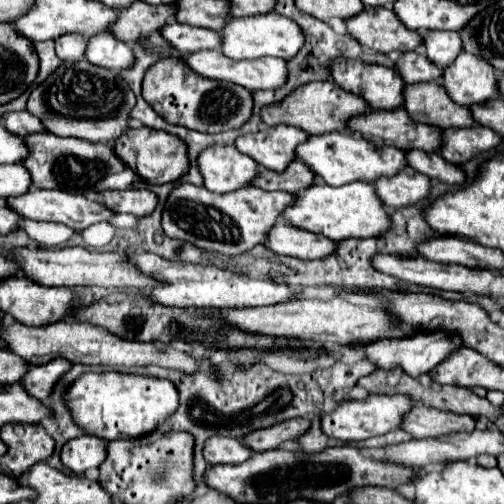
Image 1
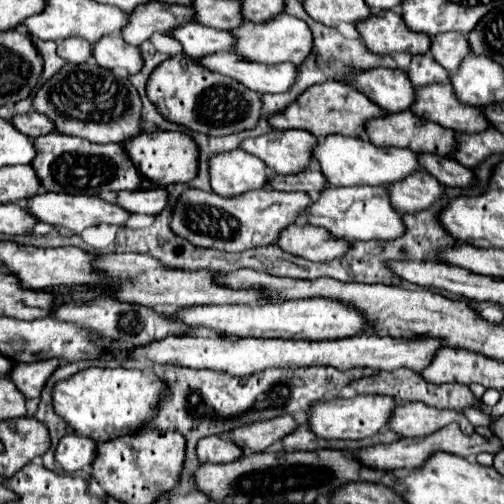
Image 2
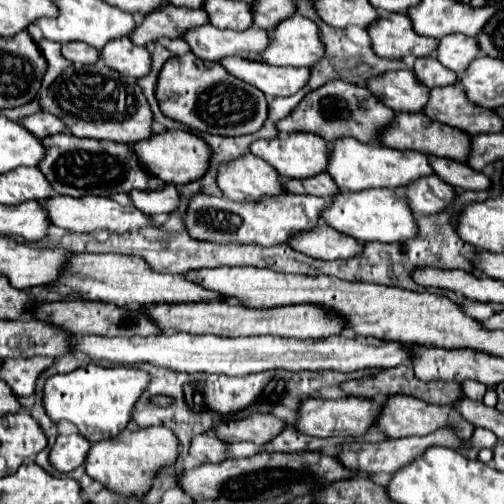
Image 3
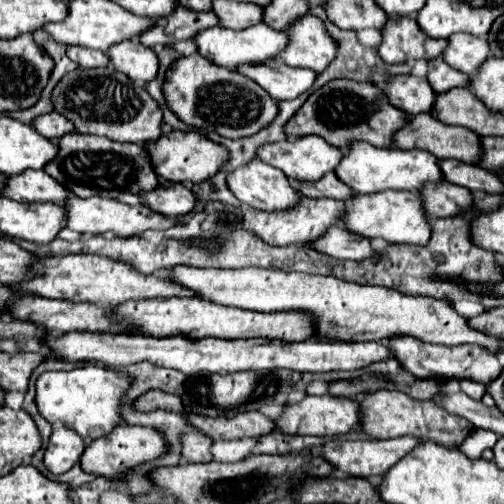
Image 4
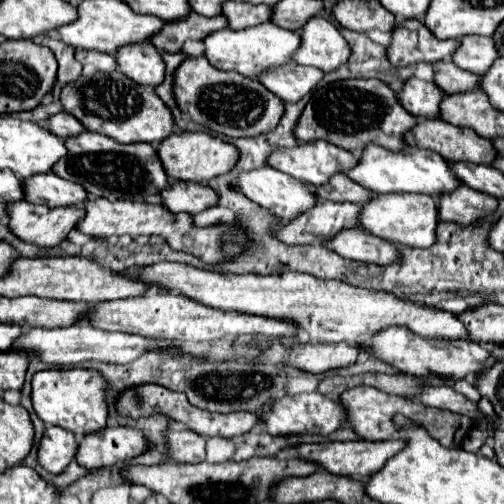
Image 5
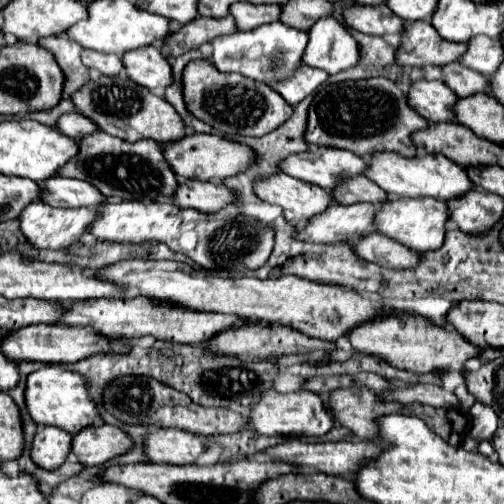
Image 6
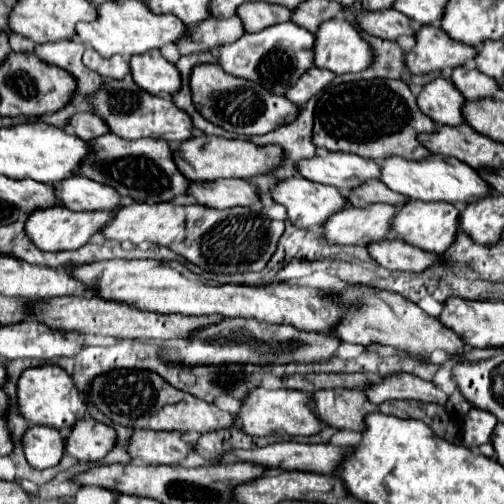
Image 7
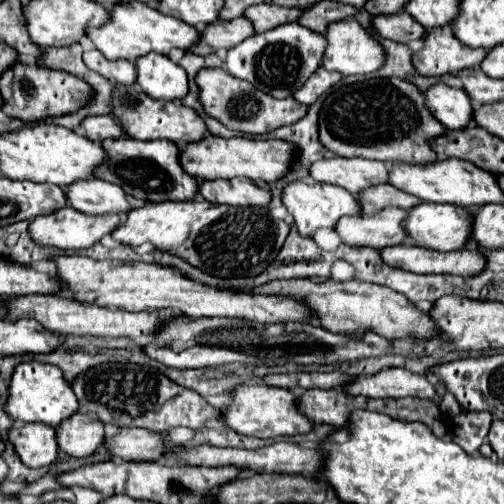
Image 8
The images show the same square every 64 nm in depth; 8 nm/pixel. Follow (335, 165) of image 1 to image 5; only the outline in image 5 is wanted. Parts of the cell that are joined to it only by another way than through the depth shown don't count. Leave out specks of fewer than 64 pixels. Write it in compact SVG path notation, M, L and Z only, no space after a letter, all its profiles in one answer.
M370 144L362 152L358 166L348 172L348 178L366 186L374 194L408 192L408 194L430 194L438 198L444 192L454 192L454 188L462 186L460 178L452 172L448 162L444 162L444 158L436 152L428 152L420 148L410 148L408 152L390 152L376 144Z

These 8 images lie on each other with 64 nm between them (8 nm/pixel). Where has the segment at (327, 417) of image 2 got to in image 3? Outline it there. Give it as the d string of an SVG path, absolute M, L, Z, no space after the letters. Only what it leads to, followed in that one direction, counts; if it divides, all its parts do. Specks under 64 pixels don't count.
M306 398L298 406L298 420L294 428L308 436L328 438L328 436L362 436L372 422L376 420L378 404L374 400L366 398L336 398L336 400L324 400L324 398Z

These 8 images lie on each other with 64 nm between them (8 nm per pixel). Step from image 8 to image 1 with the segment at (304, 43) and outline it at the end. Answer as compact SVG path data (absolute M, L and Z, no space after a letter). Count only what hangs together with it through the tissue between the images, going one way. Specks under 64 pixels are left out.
M180 22L166 24L166 28L162 28L162 36L174 48L180 48L180 52L200 52L200 50L212 50L222 46L220 32L208 28L196 28Z

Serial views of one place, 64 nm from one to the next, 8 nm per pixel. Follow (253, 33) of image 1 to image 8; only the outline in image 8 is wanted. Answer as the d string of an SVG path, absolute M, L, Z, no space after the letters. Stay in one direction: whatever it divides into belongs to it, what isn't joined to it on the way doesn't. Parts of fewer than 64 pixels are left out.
M340 20L328 26L328 48L322 66L344 76L372 74L384 66L384 46L368 34L356 20Z

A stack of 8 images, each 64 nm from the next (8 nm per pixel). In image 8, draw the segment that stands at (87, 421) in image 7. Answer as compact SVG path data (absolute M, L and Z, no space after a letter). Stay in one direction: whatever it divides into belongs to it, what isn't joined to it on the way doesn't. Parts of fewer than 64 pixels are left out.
M80 410L76 412L76 416L64 420L60 428L54 428L54 432L60 450L70 456L94 454L102 448L104 442L104 424Z

